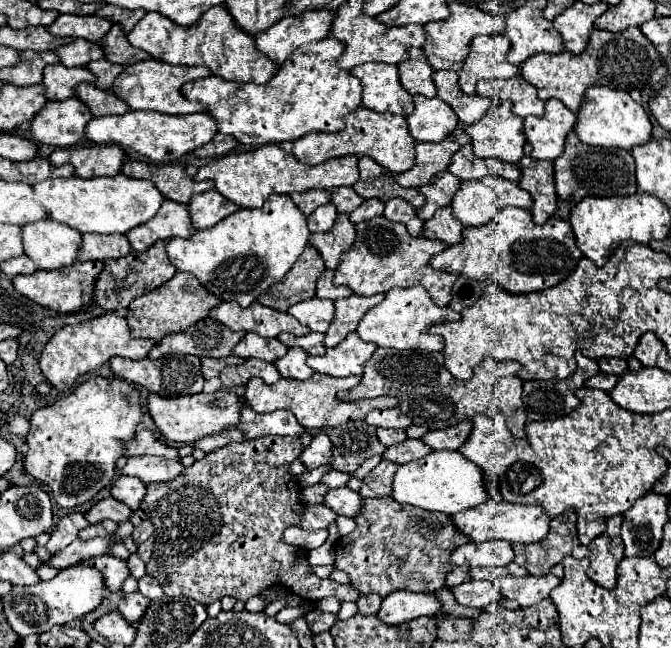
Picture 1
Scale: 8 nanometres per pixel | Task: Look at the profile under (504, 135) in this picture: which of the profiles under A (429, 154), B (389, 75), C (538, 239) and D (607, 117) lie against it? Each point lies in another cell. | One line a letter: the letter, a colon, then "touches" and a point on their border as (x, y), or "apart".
A: touches (467, 134)
B: apart
C: apart
D: apart

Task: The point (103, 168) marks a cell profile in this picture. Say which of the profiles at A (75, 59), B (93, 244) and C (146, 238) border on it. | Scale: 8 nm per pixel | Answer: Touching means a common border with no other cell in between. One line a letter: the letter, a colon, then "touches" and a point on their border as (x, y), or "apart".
A: apart
B: apart
C: apart

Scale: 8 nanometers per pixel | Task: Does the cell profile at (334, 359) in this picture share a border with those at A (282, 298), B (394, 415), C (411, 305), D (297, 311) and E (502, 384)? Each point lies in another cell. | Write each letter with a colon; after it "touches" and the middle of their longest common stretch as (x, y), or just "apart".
A: apart
B: apart
C: touches (365, 340)
D: apart
E: touches (367, 360)

